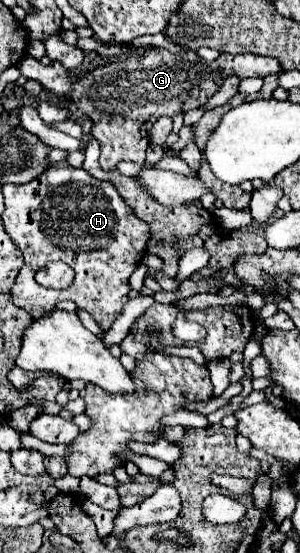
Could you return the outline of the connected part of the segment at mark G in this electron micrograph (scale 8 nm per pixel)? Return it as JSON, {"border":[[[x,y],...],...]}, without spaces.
{"border":[[[150,48],[140,56],[128,56],[122,62],[110,62],[108,66],[84,74],[82,80],[76,84],[66,80],[66,70],[62,68],[62,64],[42,66],[36,58],[24,56],[16,64],[16,68],[26,78],[34,78],[44,84],[44,88],[50,88],[50,92],[72,96],[74,104],[78,104],[88,116],[98,122],[102,170],[114,170],[118,162],[124,160],[144,162],[144,150],[150,142],[148,130],[152,128],[156,118],[176,116],[180,108],[192,110],[204,106],[218,92],[226,76],[236,74],[238,78],[264,78],[268,74],[282,72],[280,62],[268,56],[220,54],[214,62],[202,62],[194,50],[188,50],[186,54],[178,56],[162,48]]]}

